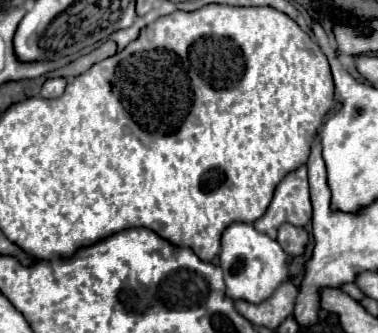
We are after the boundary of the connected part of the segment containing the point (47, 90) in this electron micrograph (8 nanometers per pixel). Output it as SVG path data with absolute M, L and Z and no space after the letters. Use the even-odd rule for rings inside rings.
M61 77L59 79L49 79L49 81L45 81L45 85L41 89L41 97L45 97L45 99L61 97L63 91L65 91L65 85L67 85L67 81L61 79Z

